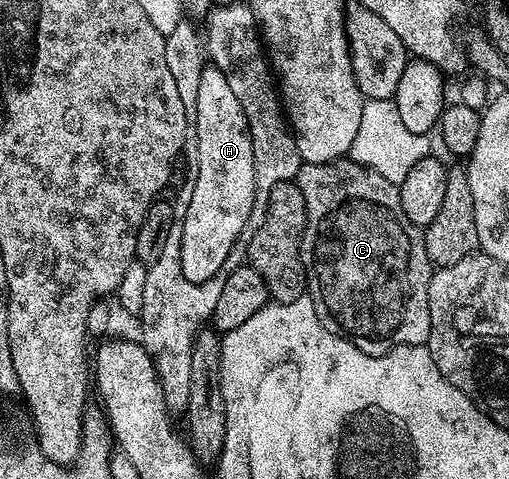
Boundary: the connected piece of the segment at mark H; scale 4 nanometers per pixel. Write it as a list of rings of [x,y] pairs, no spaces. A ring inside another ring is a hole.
[[[224,79],[224,92],[220,98],[210,100],[204,94],[214,92],[199,92],[194,96],[194,110],[198,114],[198,123],[192,126],[192,146],[194,142],[194,162],[198,165],[198,175],[194,182],[189,183],[191,202],[183,220],[183,236],[180,241],[180,265],[184,279],[194,285],[210,281],[220,272],[220,264],[232,252],[232,244],[236,244],[236,236],[240,236],[244,224],[248,224],[248,216],[254,207],[256,192],[256,176],[254,175],[254,157],[252,156],[252,136],[246,128],[244,108],[240,108],[240,100],[228,88],[228,80]]]

